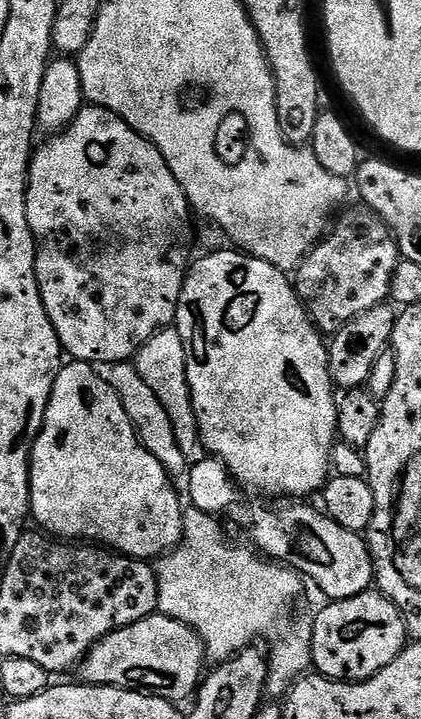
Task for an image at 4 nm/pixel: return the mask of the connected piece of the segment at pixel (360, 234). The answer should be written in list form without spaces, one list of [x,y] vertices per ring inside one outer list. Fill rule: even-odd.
[[[363,211],[348,212],[340,221],[337,219],[294,272],[296,293],[312,323],[324,334],[339,332],[346,322],[366,314],[366,310],[374,310],[392,294],[394,270],[402,259],[400,243],[375,212]]]

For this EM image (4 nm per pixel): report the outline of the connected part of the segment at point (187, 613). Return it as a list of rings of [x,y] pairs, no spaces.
[[[187,507],[184,513],[184,539],[171,552],[159,557],[155,565],[158,582],[159,615],[169,616],[190,626],[204,643],[207,659],[223,662],[234,658],[242,650],[253,647],[264,635],[272,639],[272,652],[268,661],[267,691],[283,697],[288,689],[313,667],[311,615],[304,616],[292,624],[292,607],[304,592],[305,577],[291,566],[281,566],[267,558],[261,558],[251,547],[231,544],[215,515]]]

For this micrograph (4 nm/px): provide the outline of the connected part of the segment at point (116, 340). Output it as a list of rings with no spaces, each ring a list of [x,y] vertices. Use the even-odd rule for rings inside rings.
[[[95,106],[81,108],[72,124],[62,132],[49,135],[45,140],[48,141],[44,145],[41,143],[35,149],[32,158],[28,175],[27,202],[30,226],[38,241],[36,273],[44,305],[55,324],[56,333],[65,353],[72,360],[85,360],[93,366],[105,366],[104,364],[113,366],[121,361],[131,361],[152,336],[161,329],[169,327],[176,319],[180,295],[184,289],[184,279],[188,277],[190,261],[193,259],[192,239],[196,236],[195,230],[192,229],[194,212],[188,203],[188,195],[182,190],[178,178],[174,178],[164,155],[145,136],[135,132],[121,116],[105,108]]]

